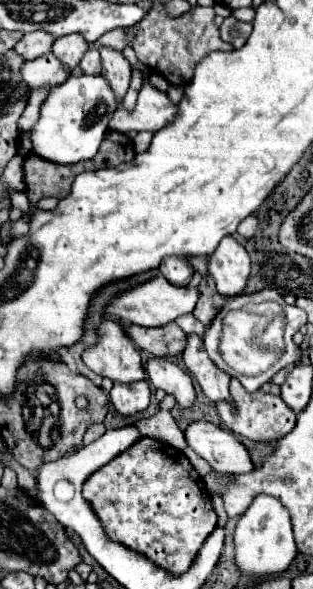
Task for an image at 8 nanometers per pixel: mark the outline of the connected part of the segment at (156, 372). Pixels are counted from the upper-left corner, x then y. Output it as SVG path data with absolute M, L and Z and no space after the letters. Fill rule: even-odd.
M152 358L146 362L146 374L154 388L164 390L176 398L180 408L192 408L196 402L196 392L192 378L178 364L168 358Z

